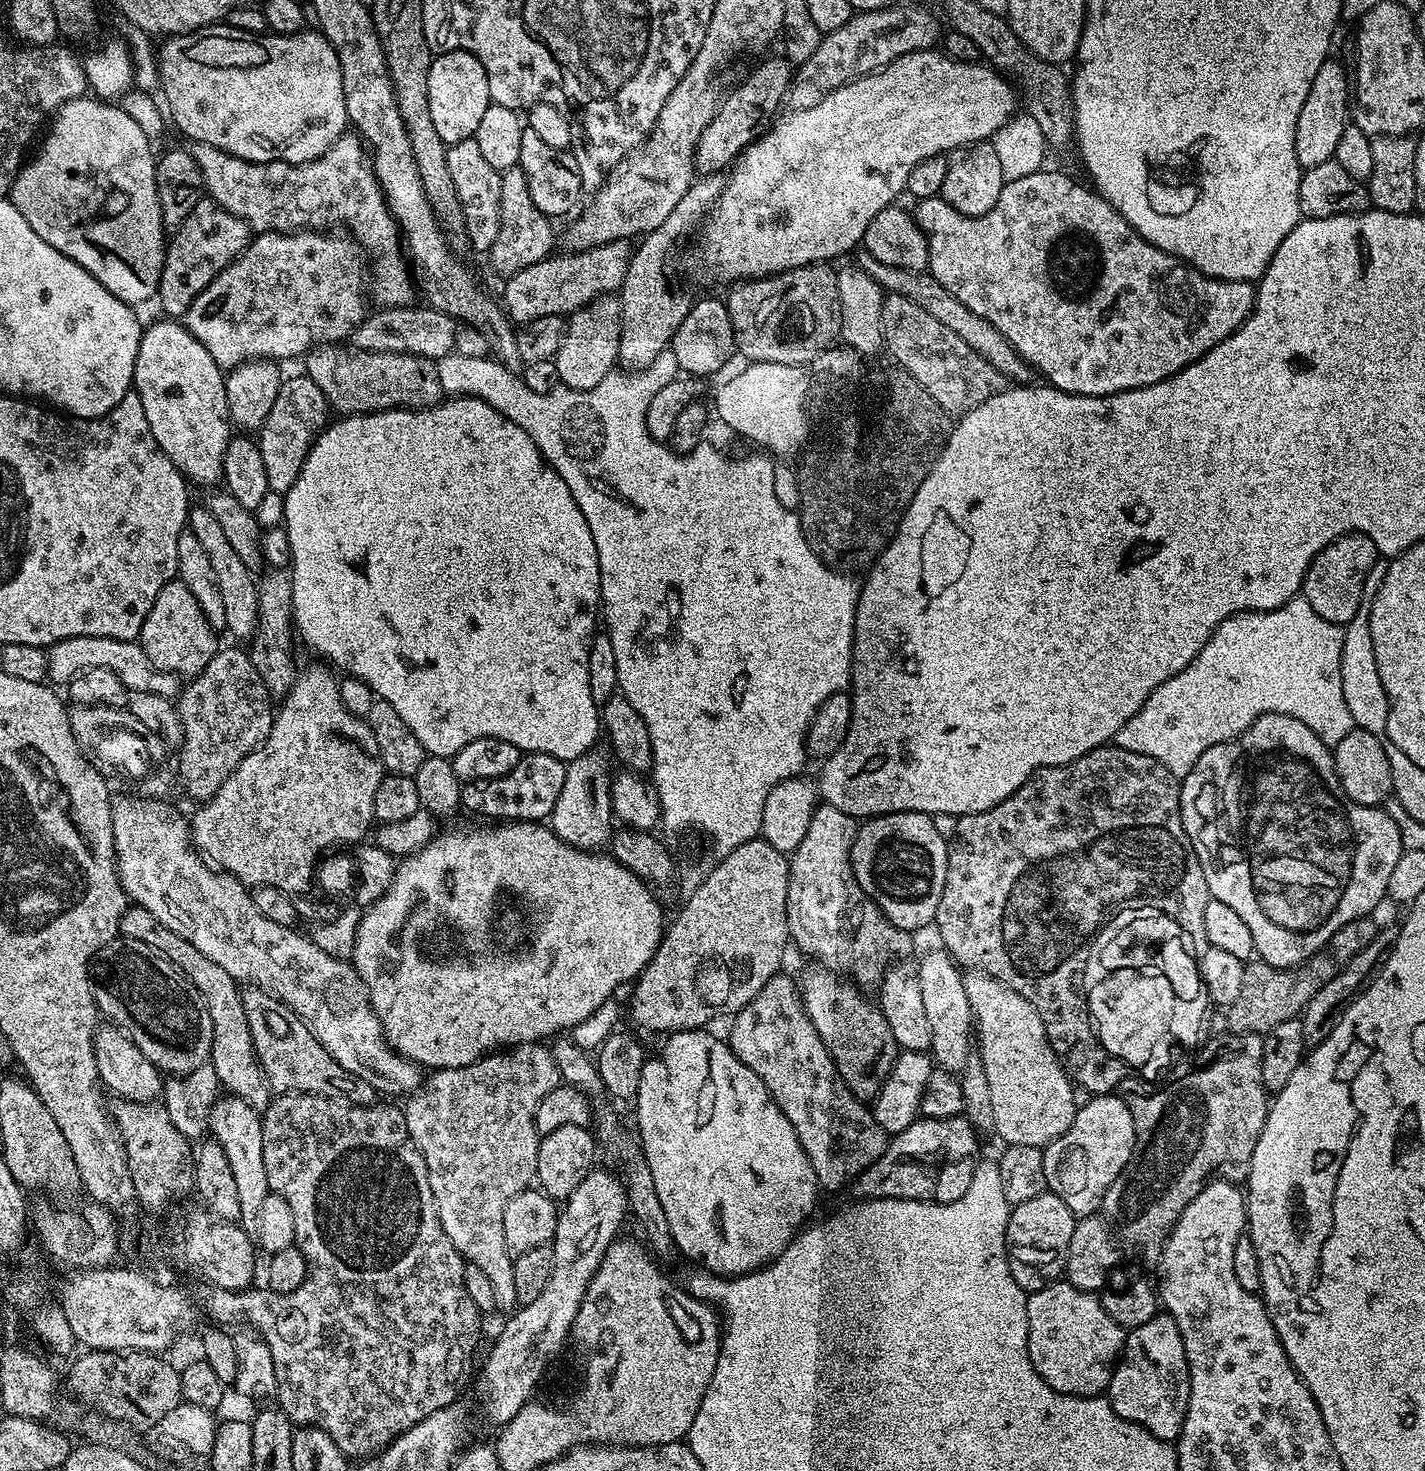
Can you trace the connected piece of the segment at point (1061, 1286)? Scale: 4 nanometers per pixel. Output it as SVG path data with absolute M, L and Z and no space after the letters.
M1064 1278L1054 1280L1042 1290L1029 1295L1026 1318L1028 1319L1030 1362L1034 1370L1038 1370L1040 1377L1054 1391L1071 1396L1099 1396L1107 1393L1112 1370L1124 1351L1126 1329L1118 1326L1114 1318L1110 1318L1097 1293L1078 1290Z

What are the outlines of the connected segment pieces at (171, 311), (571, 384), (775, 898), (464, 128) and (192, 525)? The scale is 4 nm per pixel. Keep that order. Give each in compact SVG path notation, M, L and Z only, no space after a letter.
M211 198L200 200L198 206L190 210L186 222L182 222L182 226L178 231L171 233L167 241L158 293L160 308L164 311L161 313L168 318L183 318L186 310L190 310L190 302L194 302L194 298L198 298L198 294L202 294L202 290L206 290L206 286L210 286L210 282L214 282L214 278L218 278L218 274L226 270L226 266L230 266L230 262L234 262L242 255L248 247L249 239L250 229L242 218L230 214L230 210L218 206L218 202L214 202Z
M615 295L599 296L566 320L562 346L555 354L558 378L565 388L590 390L617 367L619 361L620 301Z
M763 838L748 840L742 846L735 848L730 854L719 857L715 861L716 865L709 872L706 872L706 875L700 881L700 885L687 893L688 901L681 906L680 913L673 920L671 917L670 923L665 927L664 934L660 938L656 953L652 955L652 960L643 968L631 985L631 988L633 987L632 1001L628 1004L628 1012L632 1015L632 1020L638 1027L645 1028L648 1032L664 1032L663 1034L703 1029L715 1016L726 1015L725 1017L727 1017L729 1014L741 1012L759 994L762 986L766 986L766 982L770 982L770 978L781 971L780 963L784 960L784 947L789 947L790 944L788 923L786 922L788 862L789 857L785 853L774 850L774 846L770 846L770 842Z
M442 52L433 59L430 66L430 118L444 144L473 139L482 123L482 114L486 114L491 103L486 70L472 52Z
M193 507L189 511L186 528L197 536L198 542L202 542L202 547L206 549L206 554L210 558L210 566L214 569L214 578L218 578L218 590L222 593L222 603L226 609L227 635L244 640L240 642L251 641L258 618L258 598L253 573L249 572L246 566L242 566L242 558L238 558L238 553L230 547L230 541L226 539L226 534L214 519L214 514L210 514L208 507Z

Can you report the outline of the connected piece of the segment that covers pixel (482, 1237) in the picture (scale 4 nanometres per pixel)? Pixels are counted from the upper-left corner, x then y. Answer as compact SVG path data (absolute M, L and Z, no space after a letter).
M543 1043L517 1044L507 1050L496 1050L481 1056L473 1064L433 1071L420 1087L430 1094L430 1122L424 1130L424 1148L420 1153L426 1162L430 1190L442 1222L442 1230L454 1242L465 1261L478 1266L490 1278L497 1309L517 1307L514 1294L514 1259L508 1251L502 1230L502 1210L506 1202L533 1183L540 1135L534 1126L538 1102L562 1081L552 1051Z

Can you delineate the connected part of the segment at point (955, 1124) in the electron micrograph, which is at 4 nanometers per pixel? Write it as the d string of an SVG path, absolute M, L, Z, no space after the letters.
M963 1115L950 1118L918 1118L906 1130L895 1133L884 1147L882 1155L866 1171L857 1176L851 1185L853 1197L860 1200L877 1200L878 1198L903 1198L904 1200L931 1200L934 1204L949 1204L962 1194L966 1194L972 1177L973 1161L976 1156L977 1133L969 1120Z

